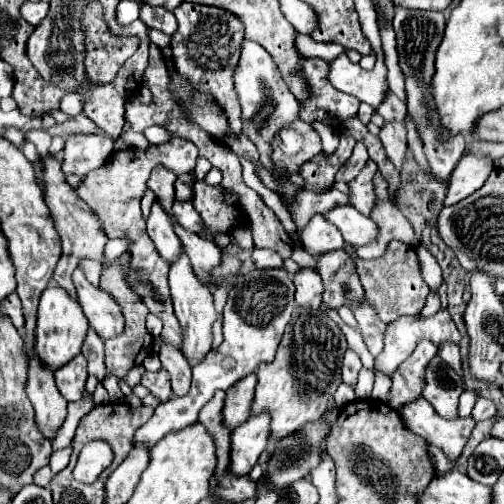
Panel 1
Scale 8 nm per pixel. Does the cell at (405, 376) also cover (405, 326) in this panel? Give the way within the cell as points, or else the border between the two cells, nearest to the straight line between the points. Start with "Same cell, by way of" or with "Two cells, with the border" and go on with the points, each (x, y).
Two cells, with the border (392, 378), (398, 367), (401, 367), (401, 364), (414, 352), (418, 341), (427, 339), (437, 346)

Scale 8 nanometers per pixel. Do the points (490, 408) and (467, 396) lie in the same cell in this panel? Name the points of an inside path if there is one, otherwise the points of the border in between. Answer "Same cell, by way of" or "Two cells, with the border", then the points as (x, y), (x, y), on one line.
Two cells, with the border (471, 416), (472, 409), (474, 408), (474, 405), (476, 404), (476, 401), (479, 398)

